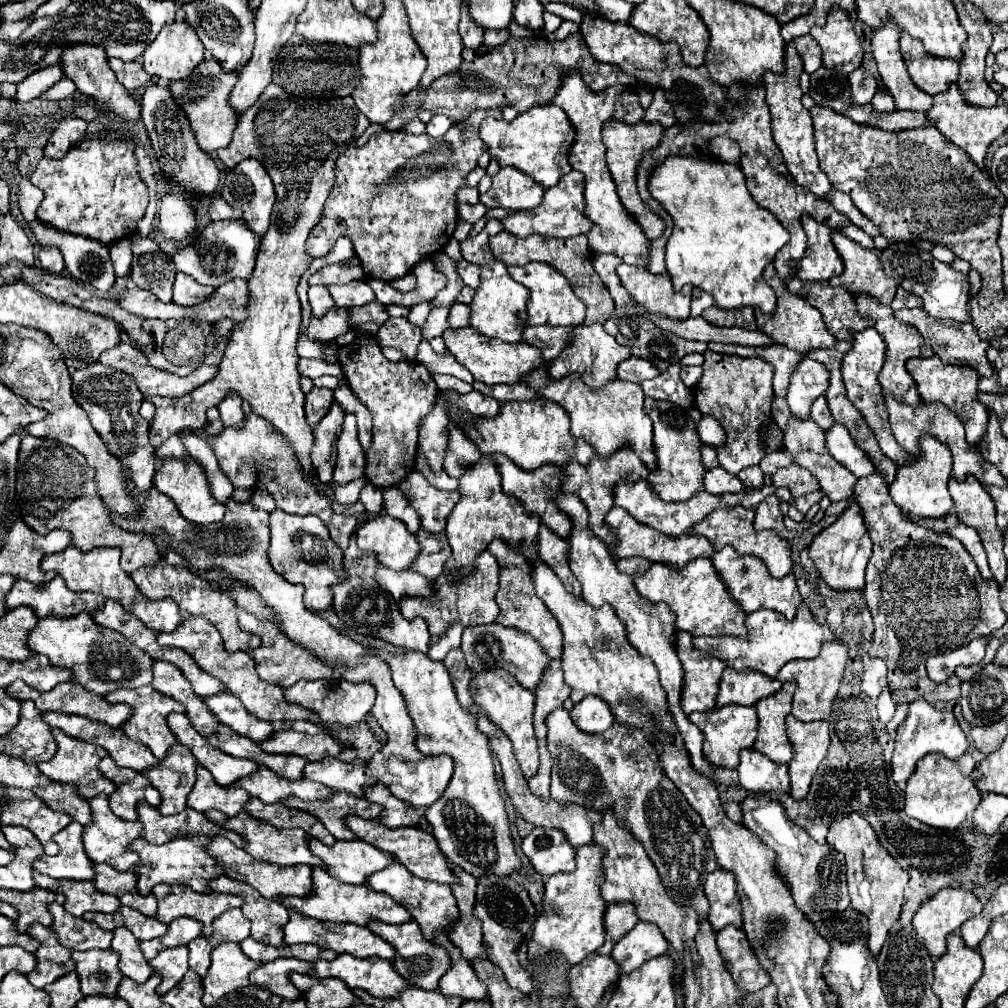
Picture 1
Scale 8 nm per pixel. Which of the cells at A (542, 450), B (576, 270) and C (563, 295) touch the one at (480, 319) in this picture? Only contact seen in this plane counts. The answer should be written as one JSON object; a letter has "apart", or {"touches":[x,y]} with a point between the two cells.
{"A":"apart","B":{"touches":[492,252]},"C":{"touches":[526,287]}}

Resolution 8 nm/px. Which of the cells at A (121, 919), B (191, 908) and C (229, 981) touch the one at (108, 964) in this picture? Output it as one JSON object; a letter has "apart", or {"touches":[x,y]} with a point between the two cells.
{"A":"apart","B":"apart","C":"apart"}

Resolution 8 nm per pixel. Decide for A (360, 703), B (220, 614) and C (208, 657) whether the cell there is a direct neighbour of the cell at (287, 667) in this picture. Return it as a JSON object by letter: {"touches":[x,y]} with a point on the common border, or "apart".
{"A":{"touches":[310,679]},"B":{"touches":[251,633]},"C":{"touches":[261,677]}}

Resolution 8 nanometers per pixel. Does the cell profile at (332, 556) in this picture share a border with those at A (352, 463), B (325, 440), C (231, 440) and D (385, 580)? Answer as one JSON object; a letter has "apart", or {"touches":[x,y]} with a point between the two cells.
{"A":"apart","B":"apart","C":{"touches":[320,519]},"D":"apart"}

